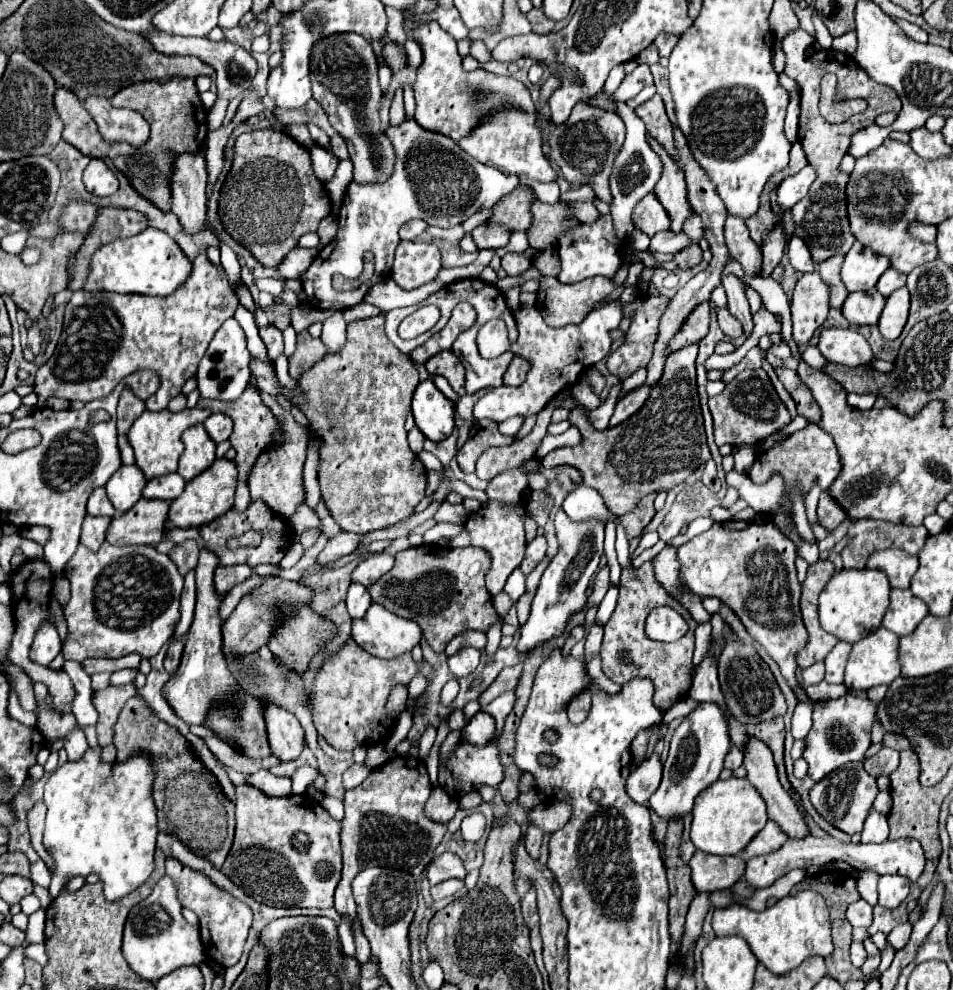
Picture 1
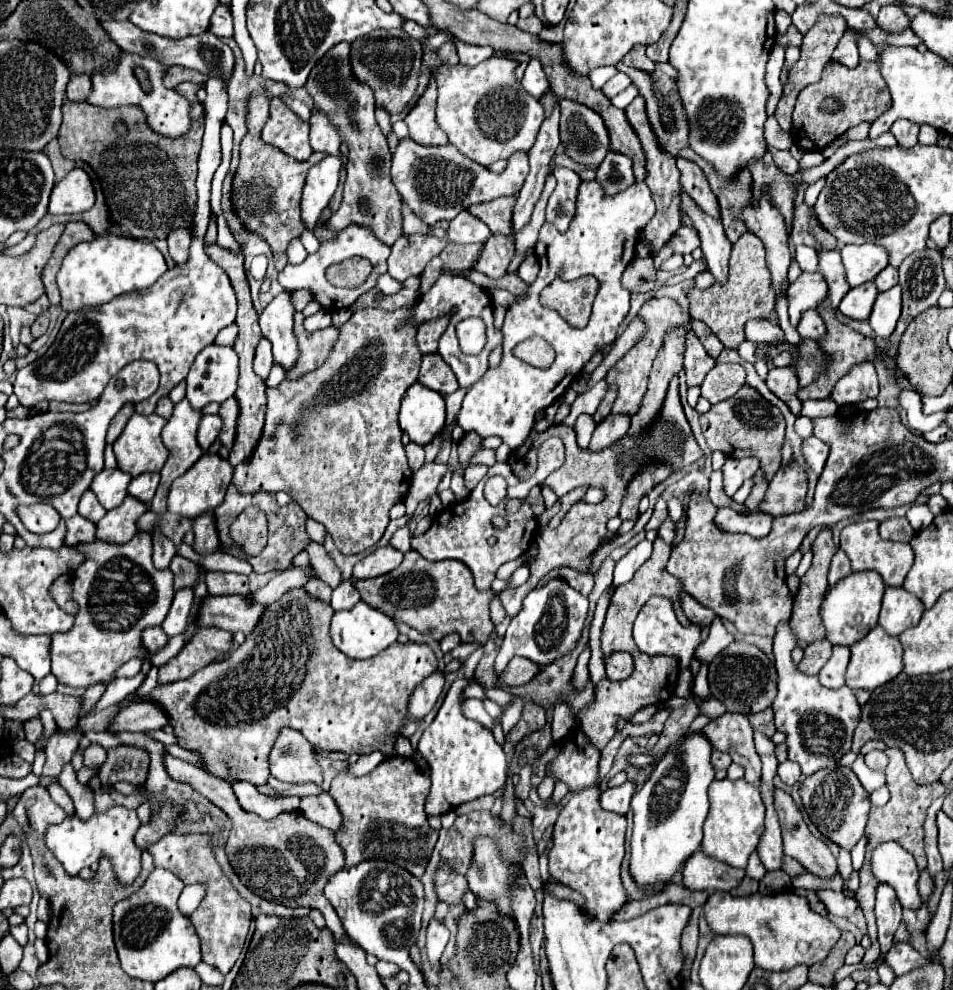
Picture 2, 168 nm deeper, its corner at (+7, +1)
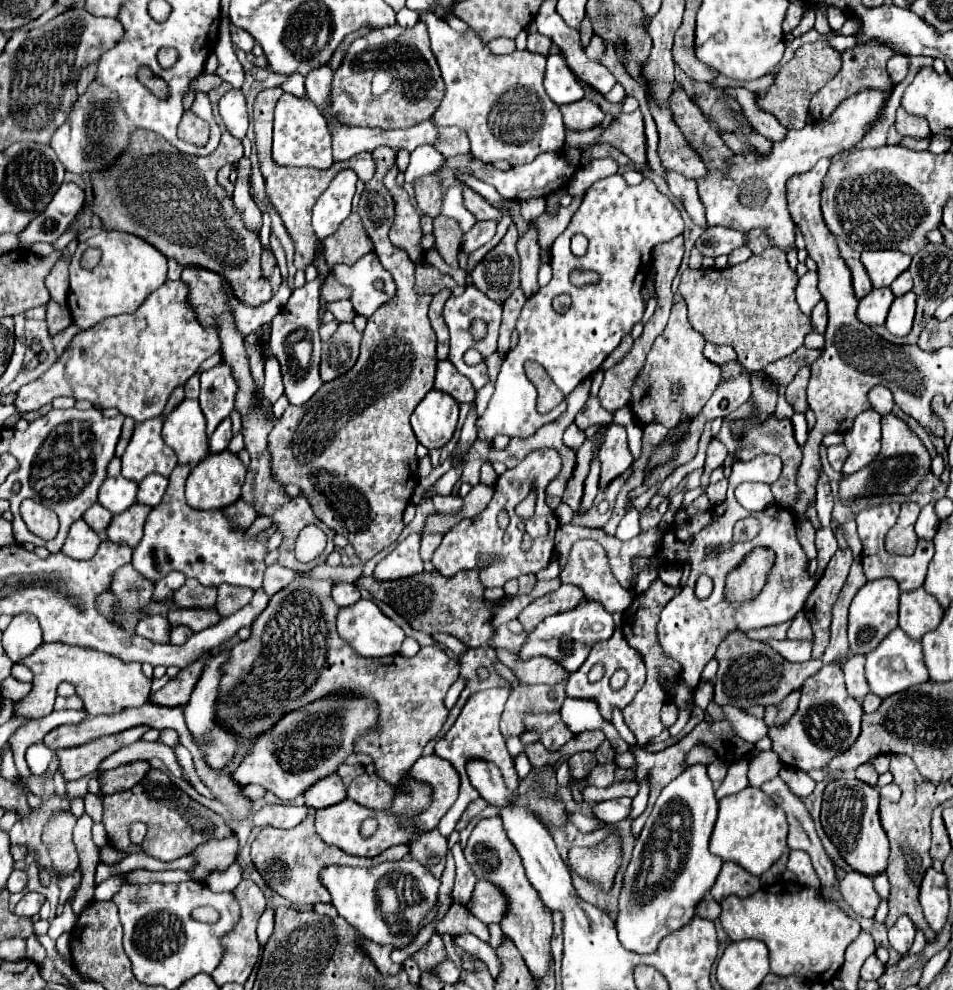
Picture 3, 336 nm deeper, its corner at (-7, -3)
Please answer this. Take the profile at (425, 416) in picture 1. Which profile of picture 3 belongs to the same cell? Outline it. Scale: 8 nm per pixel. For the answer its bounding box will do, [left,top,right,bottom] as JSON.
[411,389,459,449]

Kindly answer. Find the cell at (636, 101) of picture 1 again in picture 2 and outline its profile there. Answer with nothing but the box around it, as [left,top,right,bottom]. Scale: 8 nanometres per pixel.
[611,85,639,109]

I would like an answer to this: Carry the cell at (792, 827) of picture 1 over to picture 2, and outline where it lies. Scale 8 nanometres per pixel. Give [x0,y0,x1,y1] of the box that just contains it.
[773,787,837,877]

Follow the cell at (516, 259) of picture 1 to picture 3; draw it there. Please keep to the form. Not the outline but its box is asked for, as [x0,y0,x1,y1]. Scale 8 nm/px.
[471,223,519,303]

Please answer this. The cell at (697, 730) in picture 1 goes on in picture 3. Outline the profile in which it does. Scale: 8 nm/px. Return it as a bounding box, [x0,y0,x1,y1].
[615,765,723,955]

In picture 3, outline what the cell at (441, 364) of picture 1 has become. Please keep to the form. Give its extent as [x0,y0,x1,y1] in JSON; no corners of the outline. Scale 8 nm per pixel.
[435,361,475,403]

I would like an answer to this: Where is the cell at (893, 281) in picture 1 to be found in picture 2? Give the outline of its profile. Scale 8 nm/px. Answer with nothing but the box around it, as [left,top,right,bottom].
[875,265,897,291]

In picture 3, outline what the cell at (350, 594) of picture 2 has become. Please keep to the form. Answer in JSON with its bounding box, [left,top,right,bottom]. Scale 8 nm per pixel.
[333,581,361,607]

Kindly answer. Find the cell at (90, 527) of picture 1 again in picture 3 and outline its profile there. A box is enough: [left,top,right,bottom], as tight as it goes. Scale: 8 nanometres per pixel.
[61,519,101,559]

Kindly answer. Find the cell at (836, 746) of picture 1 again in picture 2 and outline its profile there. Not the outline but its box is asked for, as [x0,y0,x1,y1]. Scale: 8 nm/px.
[773,623,861,775]

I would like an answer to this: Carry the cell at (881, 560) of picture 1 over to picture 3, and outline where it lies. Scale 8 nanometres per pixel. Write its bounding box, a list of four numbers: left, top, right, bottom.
[855,503,933,591]

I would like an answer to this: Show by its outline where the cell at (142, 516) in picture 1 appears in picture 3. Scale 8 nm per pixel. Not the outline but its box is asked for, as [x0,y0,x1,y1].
[107,503,151,549]

